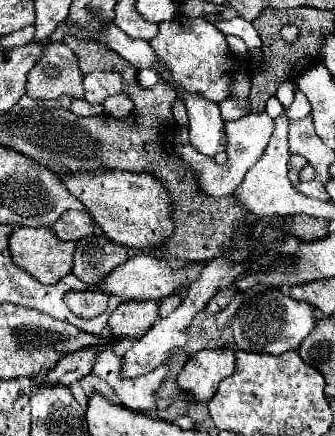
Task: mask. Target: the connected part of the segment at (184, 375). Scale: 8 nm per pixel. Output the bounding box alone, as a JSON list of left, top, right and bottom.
[177,350,235,402]

